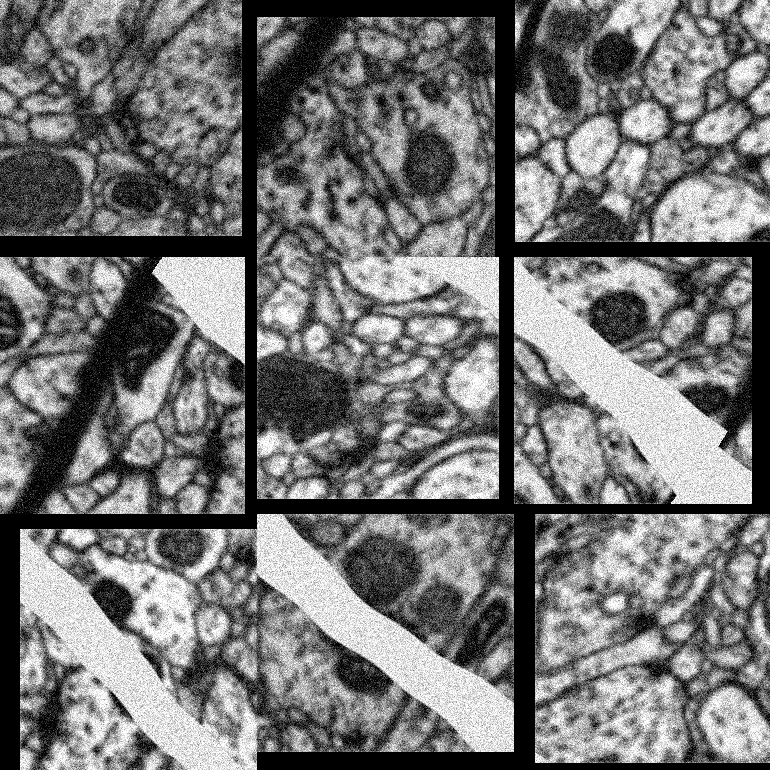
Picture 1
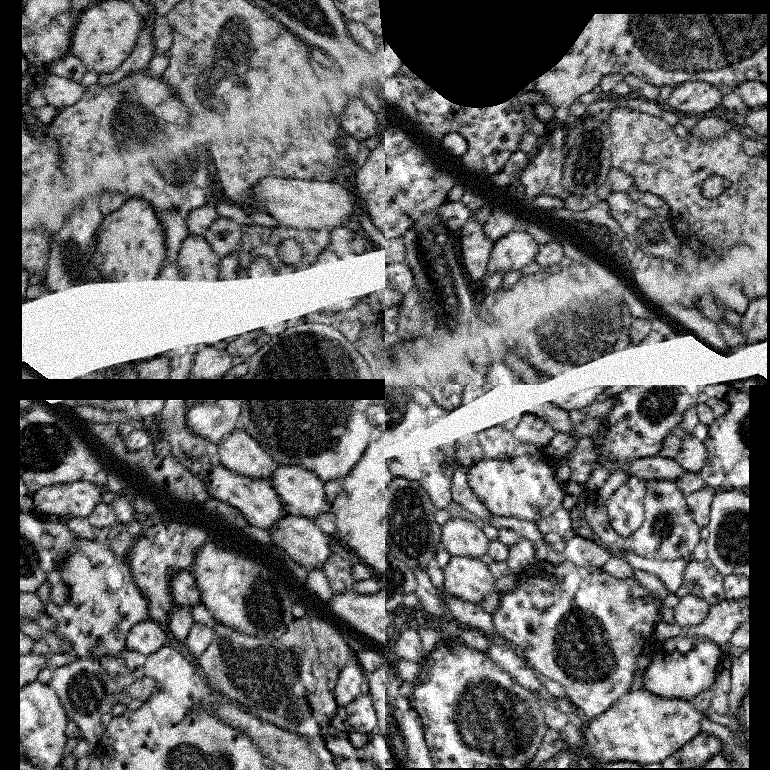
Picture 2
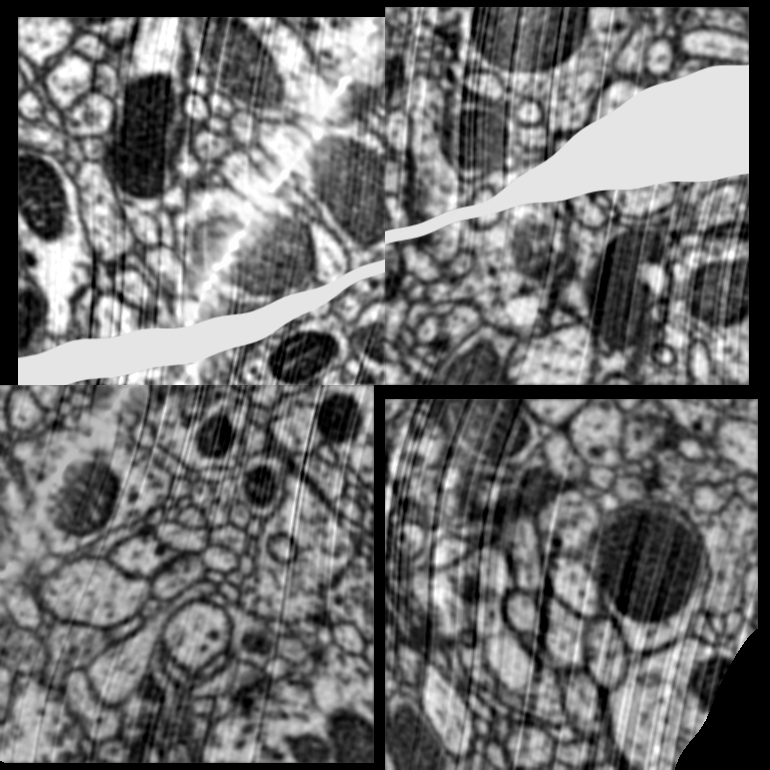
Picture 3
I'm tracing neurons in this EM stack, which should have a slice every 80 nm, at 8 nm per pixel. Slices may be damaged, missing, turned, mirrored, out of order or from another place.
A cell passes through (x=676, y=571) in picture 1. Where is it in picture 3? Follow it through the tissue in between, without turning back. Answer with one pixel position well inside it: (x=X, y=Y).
(x=516, y=264)

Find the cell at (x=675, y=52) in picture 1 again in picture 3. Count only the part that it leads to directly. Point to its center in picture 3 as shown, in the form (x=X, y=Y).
(x=502, y=665)

